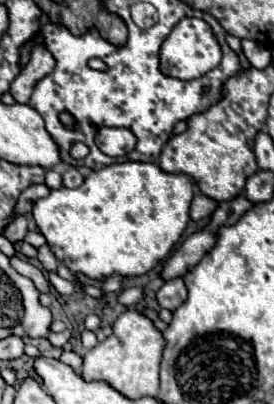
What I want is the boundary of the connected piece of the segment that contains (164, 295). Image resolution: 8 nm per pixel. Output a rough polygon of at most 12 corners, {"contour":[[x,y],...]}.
{"contour":[[182,278],[166,280],[158,290],[160,308],[176,310],[186,300]]}

